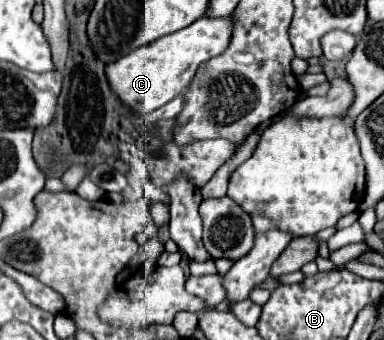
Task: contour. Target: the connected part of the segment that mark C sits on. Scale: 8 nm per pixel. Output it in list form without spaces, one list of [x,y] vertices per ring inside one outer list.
[[[203,16],[191,26],[167,34],[147,46],[133,50],[131,54],[119,58],[117,62],[111,62],[105,68],[109,84],[127,106],[143,114],[149,114],[159,106],[167,104],[169,100],[173,100],[175,96],[183,94],[185,88],[189,88],[197,68],[203,62],[219,56],[231,42],[231,36],[233,36],[233,16],[223,16],[223,18]]]

